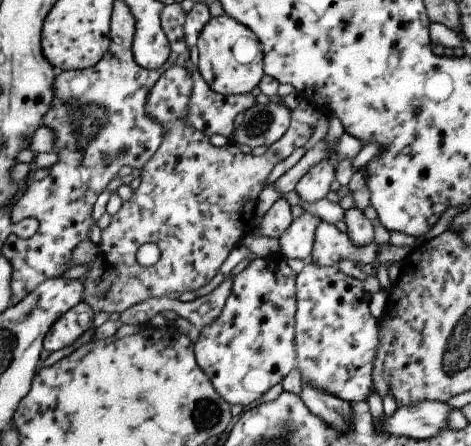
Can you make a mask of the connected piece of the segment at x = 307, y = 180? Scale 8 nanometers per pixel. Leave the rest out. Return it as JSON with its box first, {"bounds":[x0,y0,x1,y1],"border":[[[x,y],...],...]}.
{"bounds":[296,157,335,202],"border":[[[328,157],[322,162],[312,166],[308,172],[300,178],[296,185],[296,194],[301,202],[318,202],[326,199],[330,192],[330,184],[335,180],[335,168],[329,163]]]}

